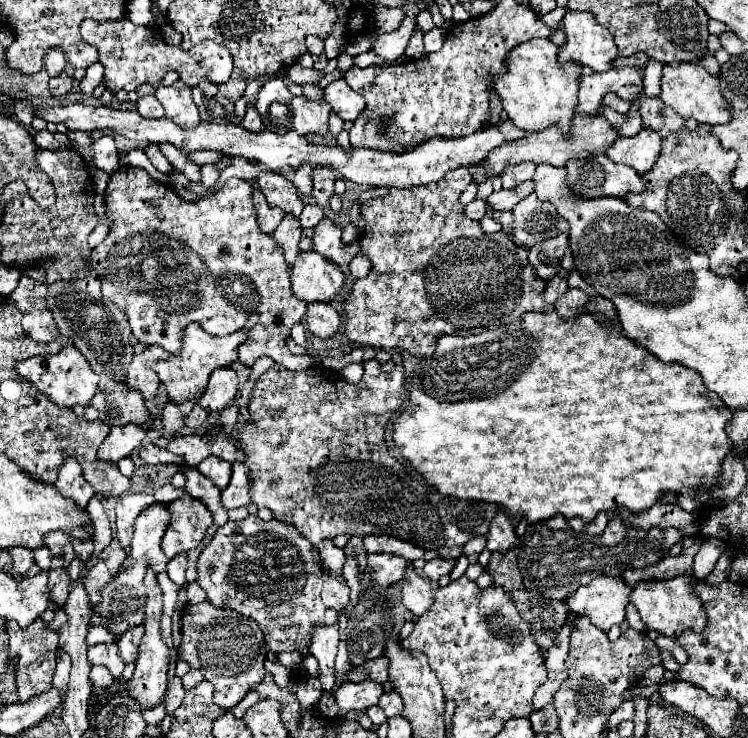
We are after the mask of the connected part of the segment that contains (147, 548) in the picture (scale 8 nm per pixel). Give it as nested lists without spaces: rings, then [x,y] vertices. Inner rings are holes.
[[[155,504],[149,510],[145,510],[137,522],[135,522],[135,534],[131,540],[131,550],[127,558],[123,560],[117,576],[103,588],[101,592],[101,602],[93,608],[93,612],[105,620],[107,630],[115,634],[117,638],[121,632],[127,632],[133,626],[139,626],[145,622],[145,600],[147,600],[147,590],[143,584],[147,568],[153,568],[155,574],[165,572],[169,558],[161,552],[161,536],[165,534],[165,524],[169,520],[169,510],[165,504]]]

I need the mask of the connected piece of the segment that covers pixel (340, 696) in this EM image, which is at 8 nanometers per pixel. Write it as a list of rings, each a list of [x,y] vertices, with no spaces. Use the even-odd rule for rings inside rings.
[[[345,682],[335,690],[335,702],[339,706],[339,718],[343,718],[349,710],[369,708],[379,702],[379,696],[383,694],[381,684],[373,682]]]

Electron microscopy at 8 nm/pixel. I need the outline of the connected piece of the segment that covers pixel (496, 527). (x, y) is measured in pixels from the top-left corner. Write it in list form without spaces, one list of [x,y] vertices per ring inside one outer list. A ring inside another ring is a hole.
[[[497,512],[497,516],[493,518],[493,524],[489,528],[489,534],[487,534],[487,548],[491,552],[507,552],[511,550],[513,546],[517,546],[517,536],[515,536],[515,528],[509,520],[507,514],[503,512]]]

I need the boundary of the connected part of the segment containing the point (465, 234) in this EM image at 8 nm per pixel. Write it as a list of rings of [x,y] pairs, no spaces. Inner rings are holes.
[[[457,168],[447,172],[439,182],[413,188],[391,188],[385,198],[367,200],[363,204],[365,234],[359,242],[361,254],[373,262],[373,270],[367,278],[353,284],[345,300],[345,336],[351,342],[381,350],[403,348],[423,358],[433,354],[443,334],[473,336],[487,328],[511,324],[527,312],[555,312],[553,306],[545,306],[545,280],[541,280],[529,264],[527,248],[513,244],[505,232],[487,236],[479,222],[463,214],[459,194],[471,182],[469,170]]]

